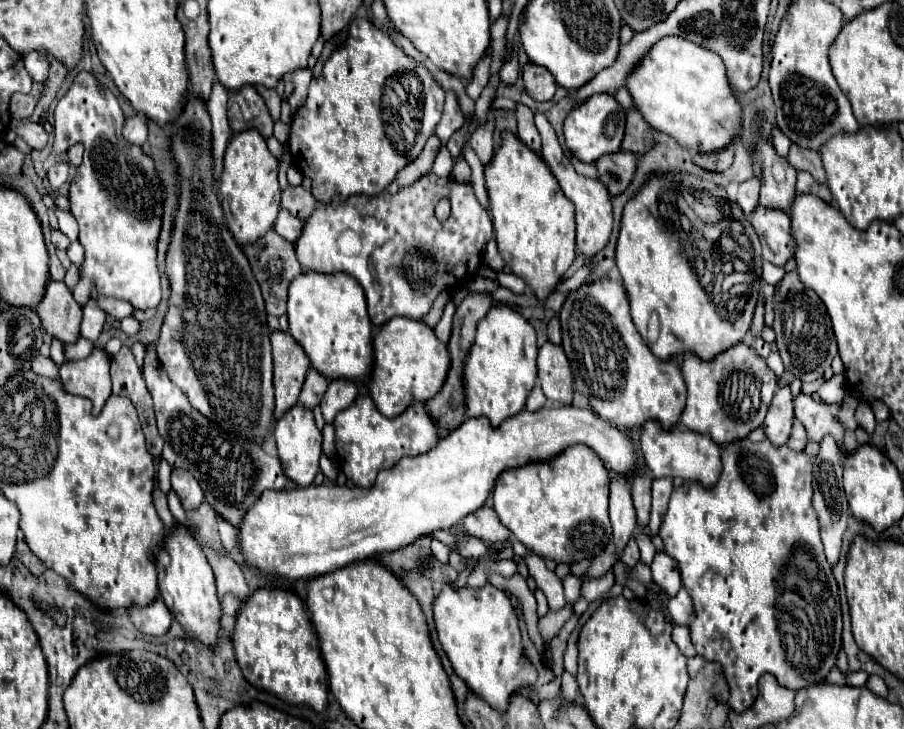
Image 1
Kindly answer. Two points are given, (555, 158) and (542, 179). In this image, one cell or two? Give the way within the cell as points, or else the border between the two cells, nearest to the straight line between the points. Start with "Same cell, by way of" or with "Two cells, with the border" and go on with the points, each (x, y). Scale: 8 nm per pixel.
Two cells, with the border (541, 156), (550, 168), (556, 181), (558, 181), (562, 193), (569, 200), (572, 200), (572, 203), (575, 205), (575, 242), (577, 251)

